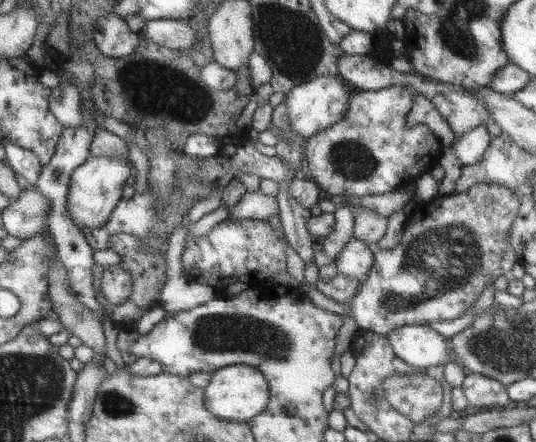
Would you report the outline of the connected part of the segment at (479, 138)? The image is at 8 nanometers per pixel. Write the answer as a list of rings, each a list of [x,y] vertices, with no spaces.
[[[482,123],[456,139],[452,150],[462,164],[474,165],[484,157],[492,140],[486,126],[487,123]]]

